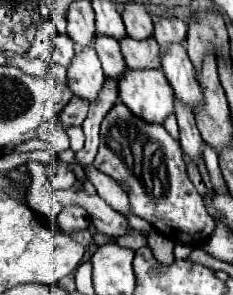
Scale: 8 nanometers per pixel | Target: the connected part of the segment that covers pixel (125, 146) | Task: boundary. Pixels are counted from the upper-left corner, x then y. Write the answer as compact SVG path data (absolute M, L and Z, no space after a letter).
M115 103L101 123L101 145L93 165L115 181L127 183L131 189L131 211L175 243L199 247L215 231L217 225L213 217L207 215L203 199L187 175L179 141L175 141L165 127L137 123L123 103Z

